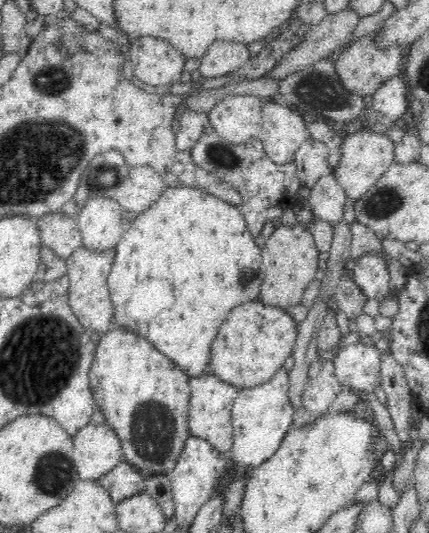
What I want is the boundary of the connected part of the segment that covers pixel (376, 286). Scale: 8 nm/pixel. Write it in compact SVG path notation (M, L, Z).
M364 254L358 258L351 275L353 281L365 294L363 312L370 317L379 314L378 308L385 296L389 296L390 273L386 266L385 254Z

